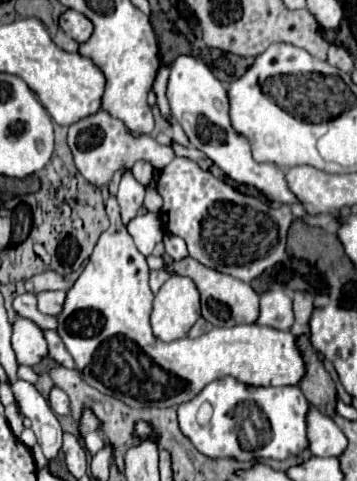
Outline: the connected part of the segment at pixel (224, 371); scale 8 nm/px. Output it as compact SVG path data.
M109 196L105 208L111 226L99 236L87 266L67 290L63 310L57 316L57 334L89 386L133 408L169 408L189 402L215 378L233 376L249 386L291 386L303 378L305 364L295 344L297 338L269 326L243 324L213 328L195 340L157 340L149 324L153 292L149 290L145 256L135 248L119 218L115 196Z

